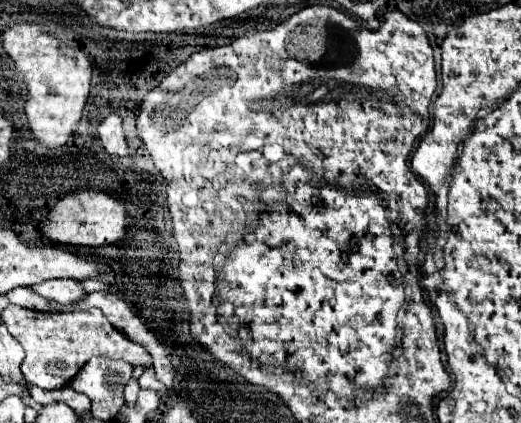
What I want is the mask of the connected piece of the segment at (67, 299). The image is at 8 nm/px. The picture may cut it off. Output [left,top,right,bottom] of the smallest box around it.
[30,279,86,303]

